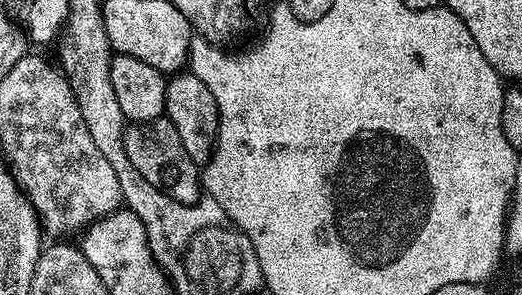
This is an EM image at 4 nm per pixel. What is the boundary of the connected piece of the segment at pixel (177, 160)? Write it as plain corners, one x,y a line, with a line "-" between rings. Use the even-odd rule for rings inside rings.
161,117
145,123
128,123
124,128
126,157
150,185
166,193
179,203
197,203
202,197
202,171
194,161
190,161
182,141
178,141
178,132
167,117

